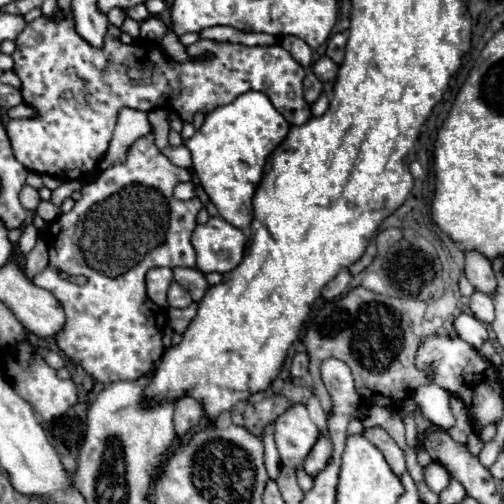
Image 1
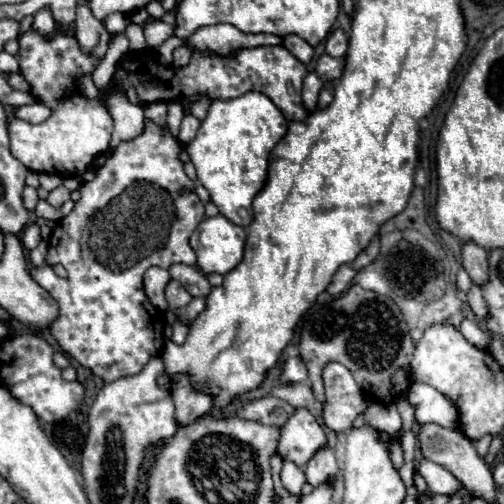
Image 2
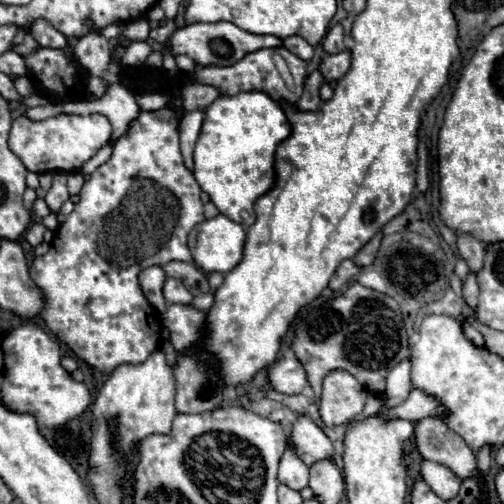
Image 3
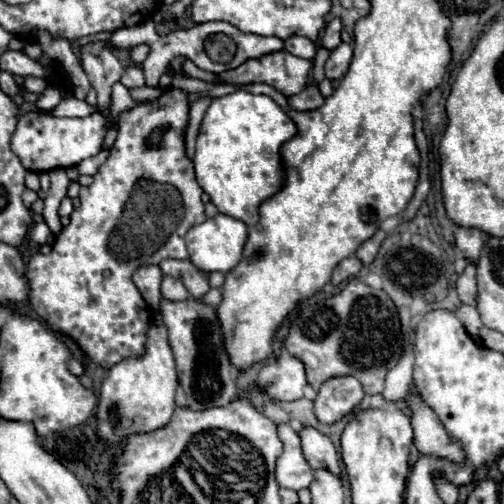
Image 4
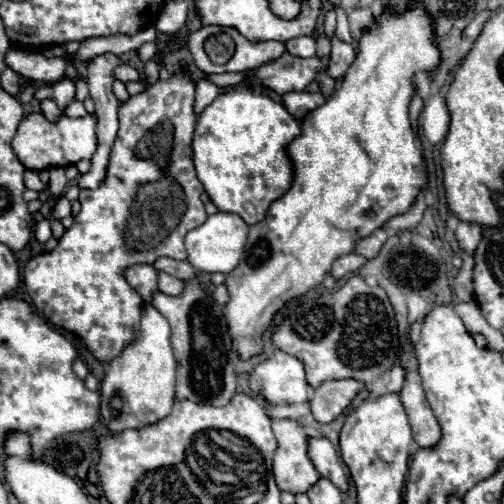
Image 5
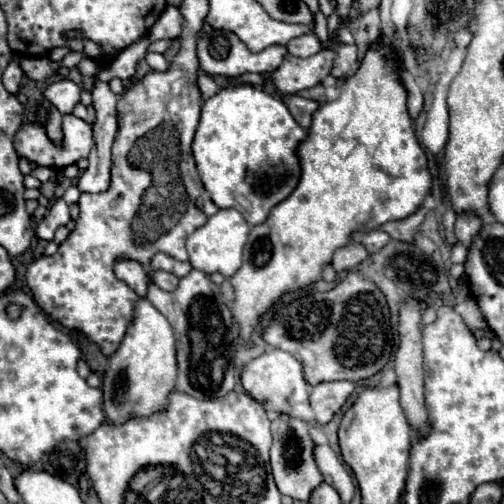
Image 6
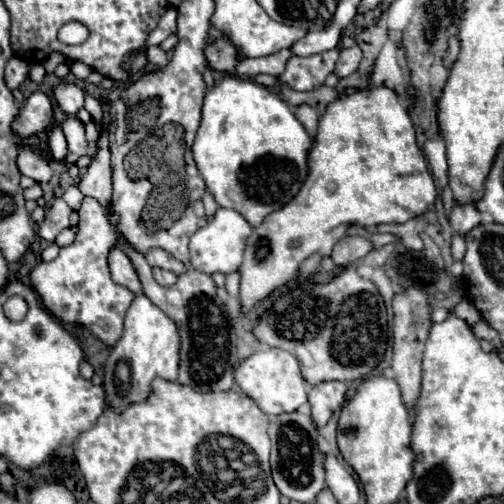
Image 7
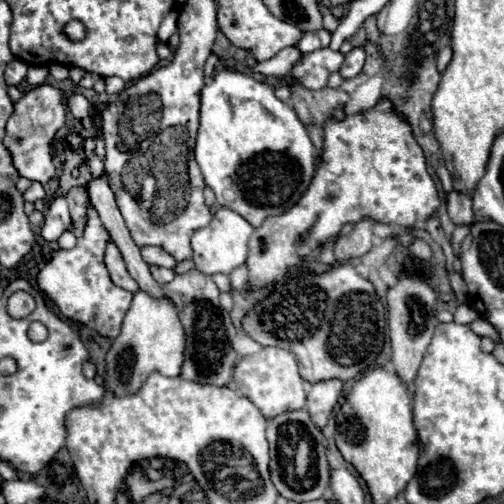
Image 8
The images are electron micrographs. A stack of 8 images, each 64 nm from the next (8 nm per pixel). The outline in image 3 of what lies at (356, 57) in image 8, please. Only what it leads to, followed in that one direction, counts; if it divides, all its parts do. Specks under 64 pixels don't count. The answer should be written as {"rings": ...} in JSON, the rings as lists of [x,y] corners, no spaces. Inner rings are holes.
{"rings":[[[342,50],[338,54],[326,54],[320,64],[320,72],[326,82],[340,80],[344,72],[348,72],[348,68],[350,68],[350,50]]]}

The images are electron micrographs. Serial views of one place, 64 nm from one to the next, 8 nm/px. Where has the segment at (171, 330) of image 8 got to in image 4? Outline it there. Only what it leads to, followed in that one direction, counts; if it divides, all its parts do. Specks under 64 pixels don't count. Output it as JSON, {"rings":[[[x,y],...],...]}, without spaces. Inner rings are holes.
{"rings":[[[154,314],[146,336],[148,338],[144,344],[144,354],[124,358],[122,362],[114,364],[108,370],[108,376],[104,378],[100,388],[96,408],[98,434],[114,444],[124,442],[126,436],[132,432],[152,432],[166,426],[176,408],[174,404],[174,392],[178,386],[176,366],[172,348],[168,344],[168,332],[164,328],[160,314]]]}

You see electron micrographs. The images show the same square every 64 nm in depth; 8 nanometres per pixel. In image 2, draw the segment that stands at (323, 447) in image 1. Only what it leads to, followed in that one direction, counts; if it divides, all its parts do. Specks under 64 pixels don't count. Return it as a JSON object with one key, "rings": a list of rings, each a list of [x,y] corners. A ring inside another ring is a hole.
{"rings":[[[322,448],[318,450],[318,454],[306,464],[304,468],[308,482],[316,488],[320,484],[334,484],[334,478],[340,472],[340,466],[336,462],[334,450],[330,448]]]}

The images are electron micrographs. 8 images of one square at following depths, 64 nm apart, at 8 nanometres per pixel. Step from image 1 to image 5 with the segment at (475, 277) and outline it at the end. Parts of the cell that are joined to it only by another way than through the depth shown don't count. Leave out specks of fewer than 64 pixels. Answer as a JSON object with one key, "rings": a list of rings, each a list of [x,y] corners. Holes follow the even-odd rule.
{"rings":[[[458,222],[458,228],[456,228],[456,238],[458,238],[458,244],[464,252],[474,252],[480,238],[482,238],[482,226],[480,224],[474,224],[474,222]]]}

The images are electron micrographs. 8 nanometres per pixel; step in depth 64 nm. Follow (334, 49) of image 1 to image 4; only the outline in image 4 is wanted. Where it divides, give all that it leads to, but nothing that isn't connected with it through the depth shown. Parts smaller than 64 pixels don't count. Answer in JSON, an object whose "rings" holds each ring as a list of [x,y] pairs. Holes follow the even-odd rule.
{"rings":[[[332,18],[326,28],[324,28],[324,36],[322,36],[322,46],[328,48],[328,50],[334,50],[342,40],[340,40],[340,28],[342,28],[342,22],[340,18]]]}

